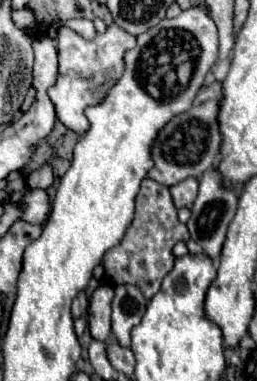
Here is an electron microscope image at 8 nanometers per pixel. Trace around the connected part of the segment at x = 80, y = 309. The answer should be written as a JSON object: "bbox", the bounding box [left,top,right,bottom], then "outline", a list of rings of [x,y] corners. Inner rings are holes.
{"bbox":[73,290,89,318],"outline":[[[83,290],[83,292],[79,292],[79,294],[75,296],[75,300],[73,300],[73,318],[85,316],[85,314],[87,314],[87,306],[89,306],[89,302],[87,302],[87,292]]]}

